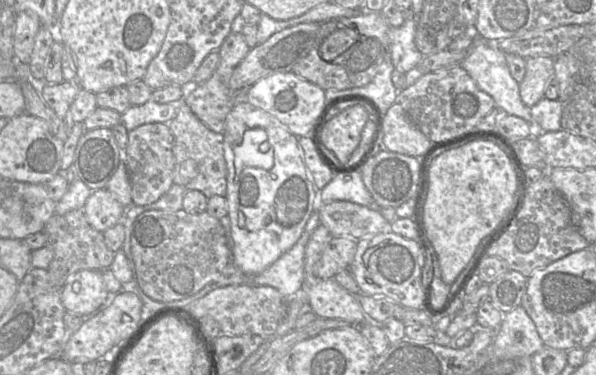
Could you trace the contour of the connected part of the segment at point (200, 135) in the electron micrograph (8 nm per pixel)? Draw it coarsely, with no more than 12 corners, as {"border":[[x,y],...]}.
{"border":[[184,99],[167,124],[173,184],[225,197],[222,133]]}

